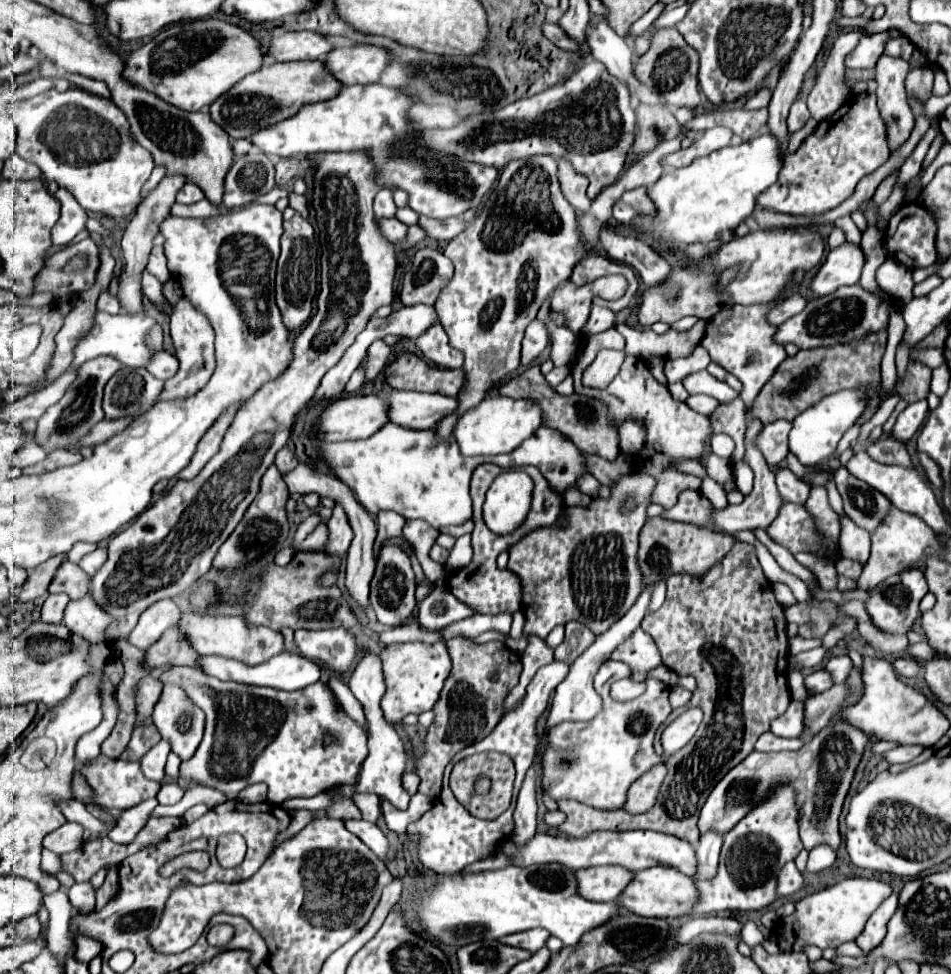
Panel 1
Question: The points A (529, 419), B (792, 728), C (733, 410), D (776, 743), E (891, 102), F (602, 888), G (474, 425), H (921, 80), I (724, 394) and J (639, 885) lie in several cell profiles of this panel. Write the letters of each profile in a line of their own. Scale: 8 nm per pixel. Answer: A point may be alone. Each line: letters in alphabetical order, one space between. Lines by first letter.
A G
B
C
D
E
F
H
I
J

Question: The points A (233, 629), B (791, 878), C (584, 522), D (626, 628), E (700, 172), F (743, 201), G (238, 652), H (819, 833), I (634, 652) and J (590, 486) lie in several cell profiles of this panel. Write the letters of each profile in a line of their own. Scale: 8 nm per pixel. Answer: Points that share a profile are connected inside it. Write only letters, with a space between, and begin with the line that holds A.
A G
B
C
D
E F
H
I
J

